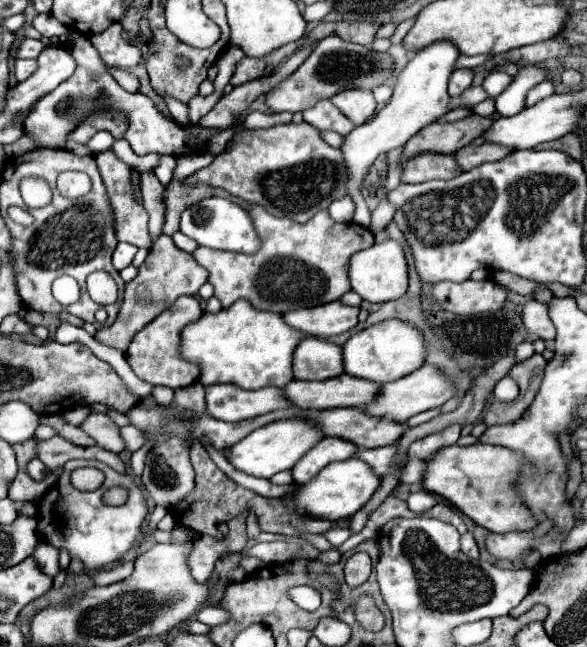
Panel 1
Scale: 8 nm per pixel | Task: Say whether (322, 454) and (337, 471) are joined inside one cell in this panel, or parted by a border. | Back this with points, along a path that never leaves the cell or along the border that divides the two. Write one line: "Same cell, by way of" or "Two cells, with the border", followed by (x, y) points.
Two cells, with the border (301, 485), (316, 479), (316, 476), (325, 467), (328, 467), (328, 464), (355, 457)

